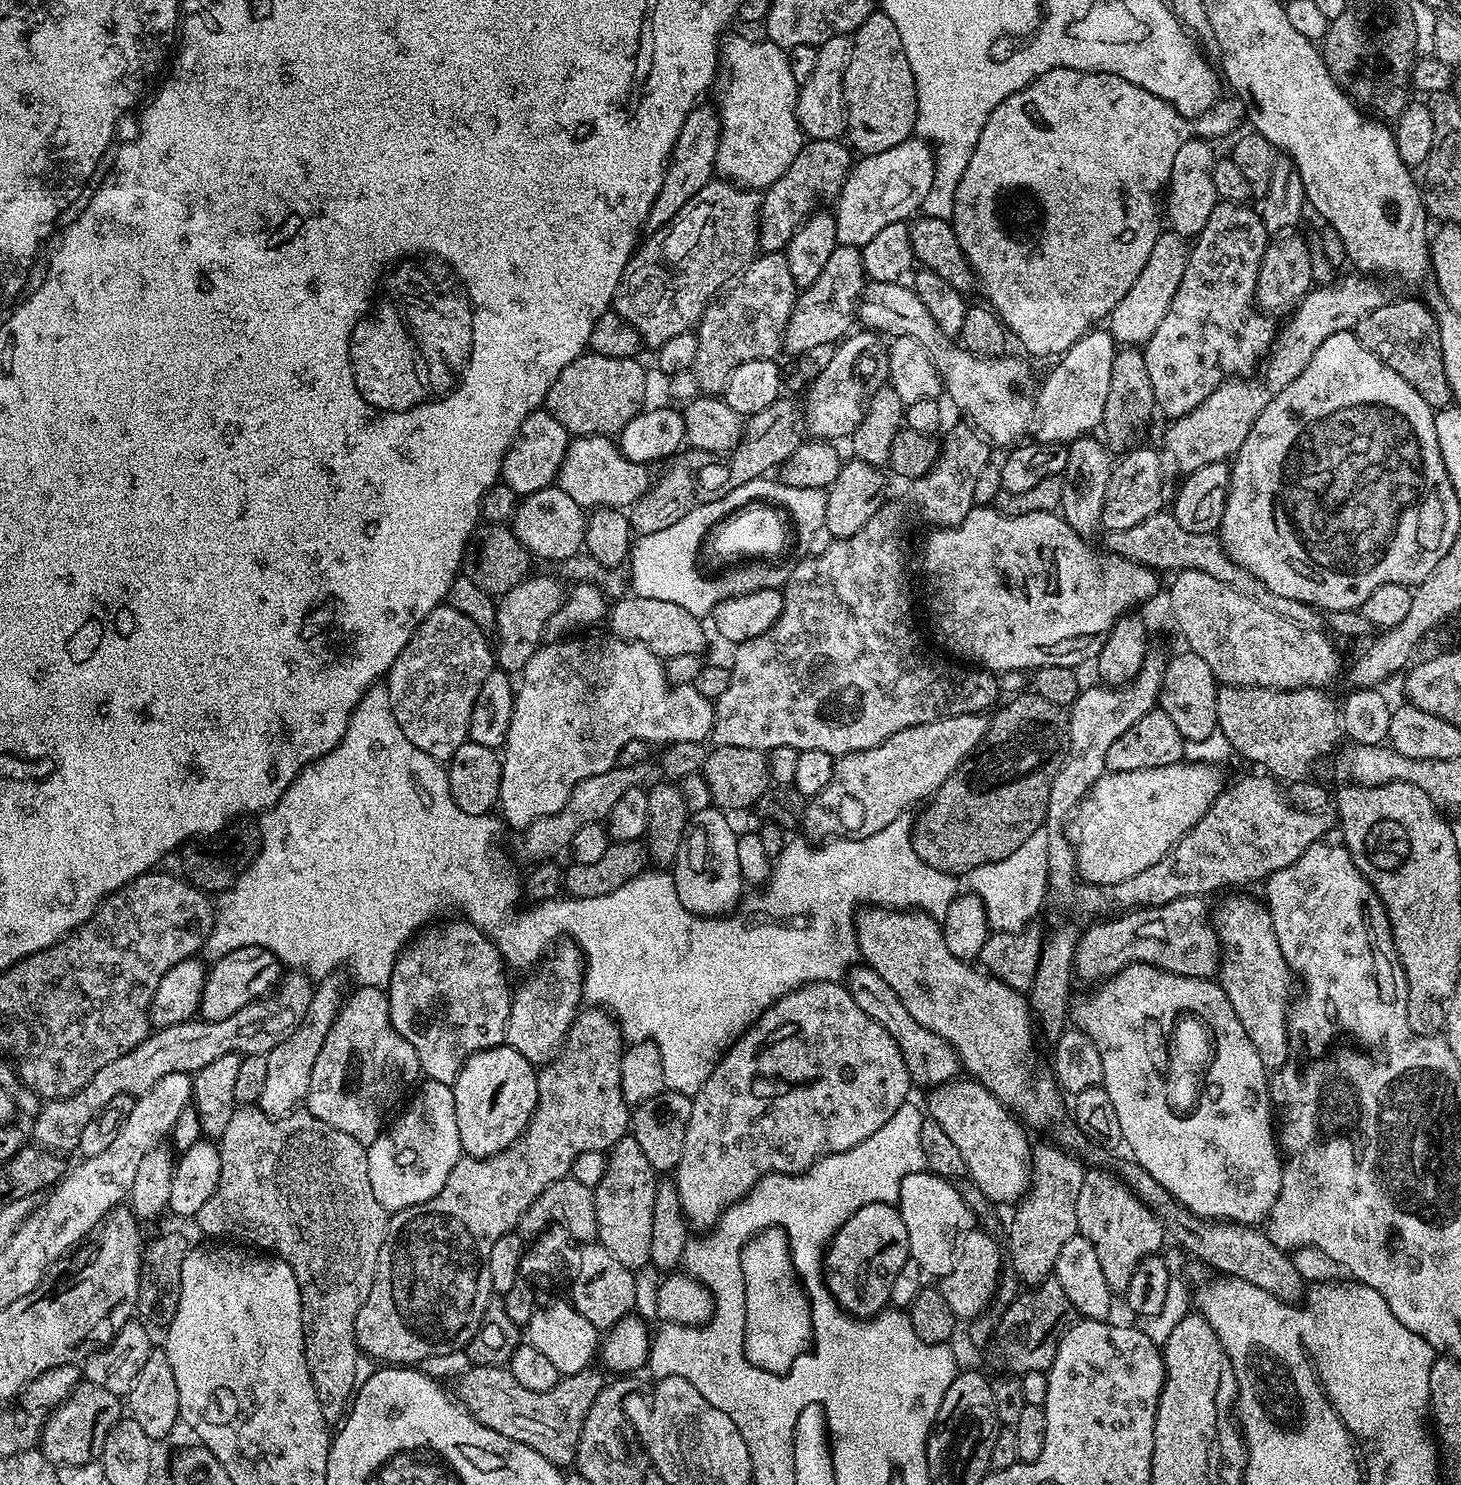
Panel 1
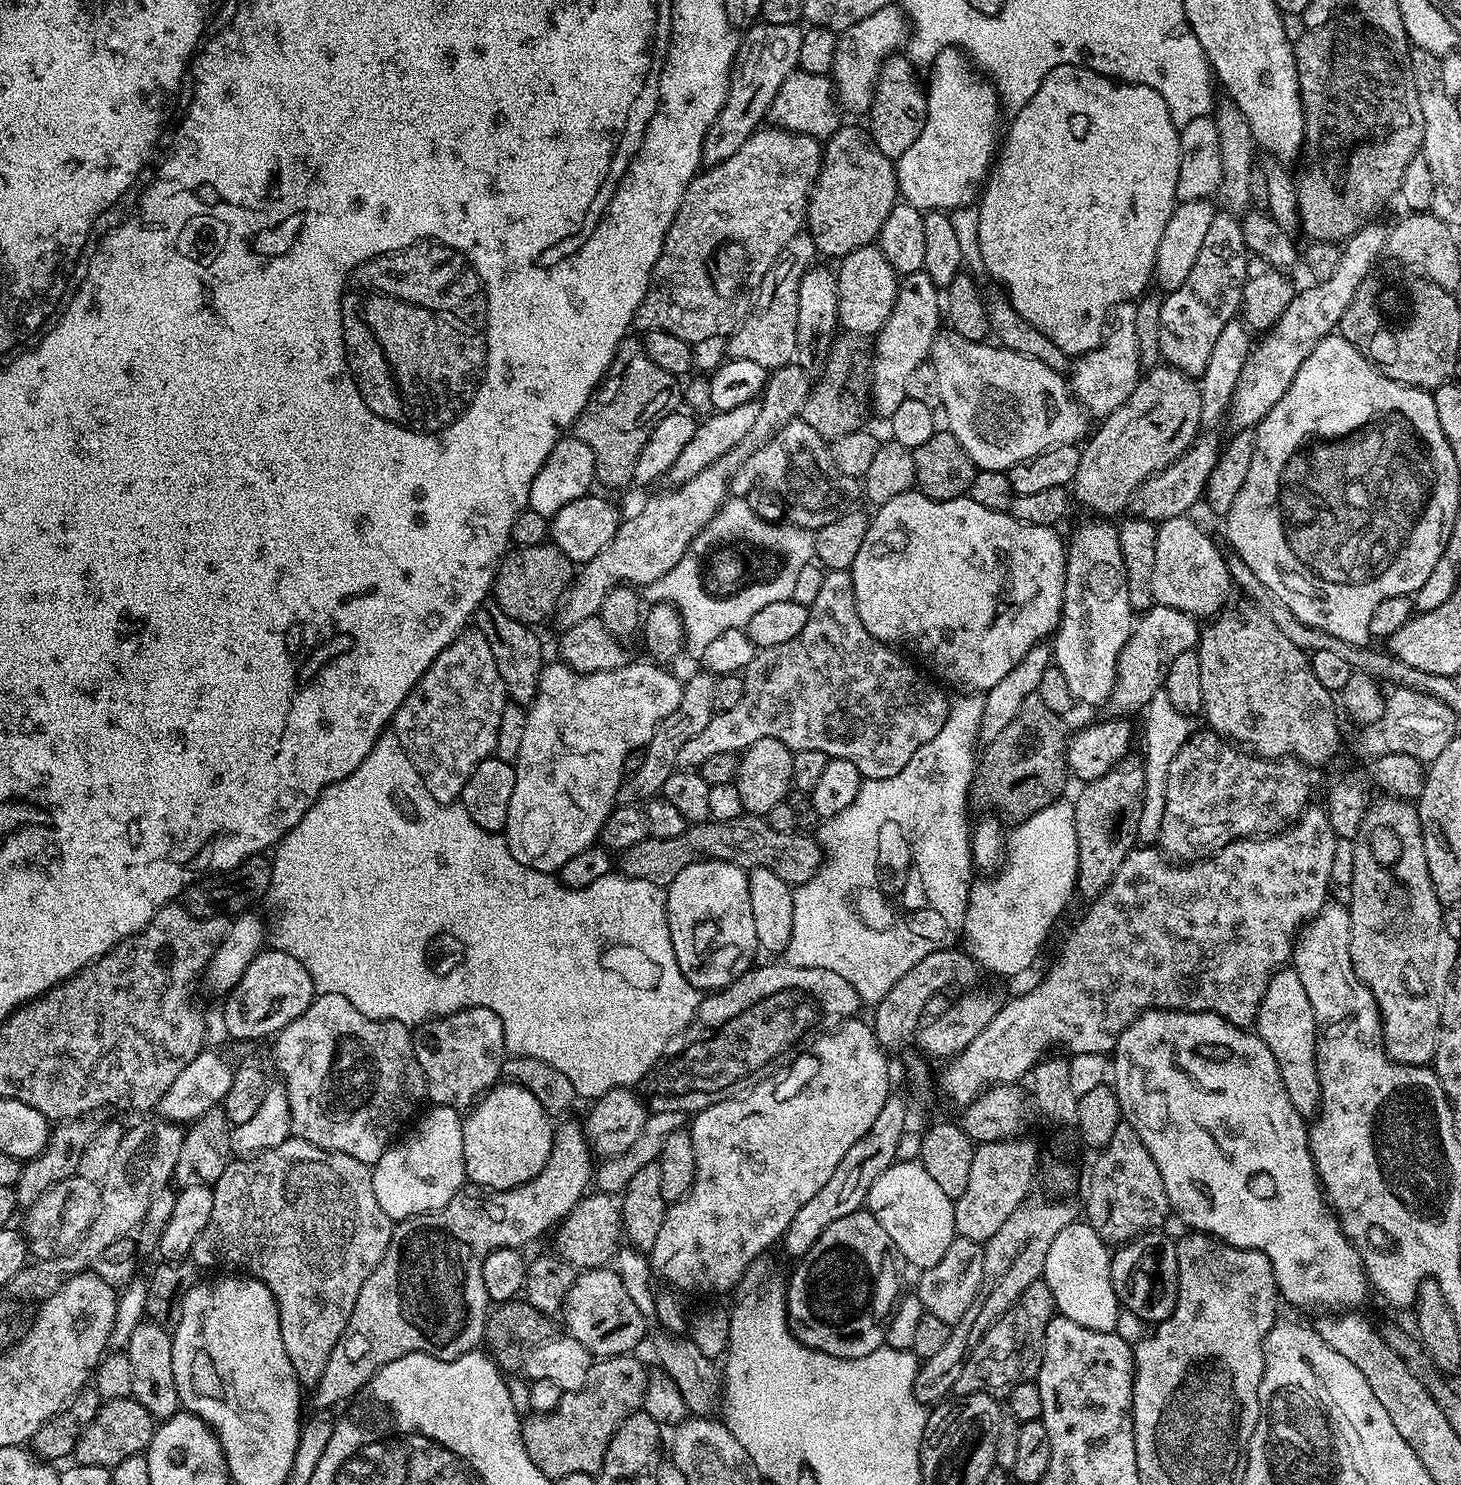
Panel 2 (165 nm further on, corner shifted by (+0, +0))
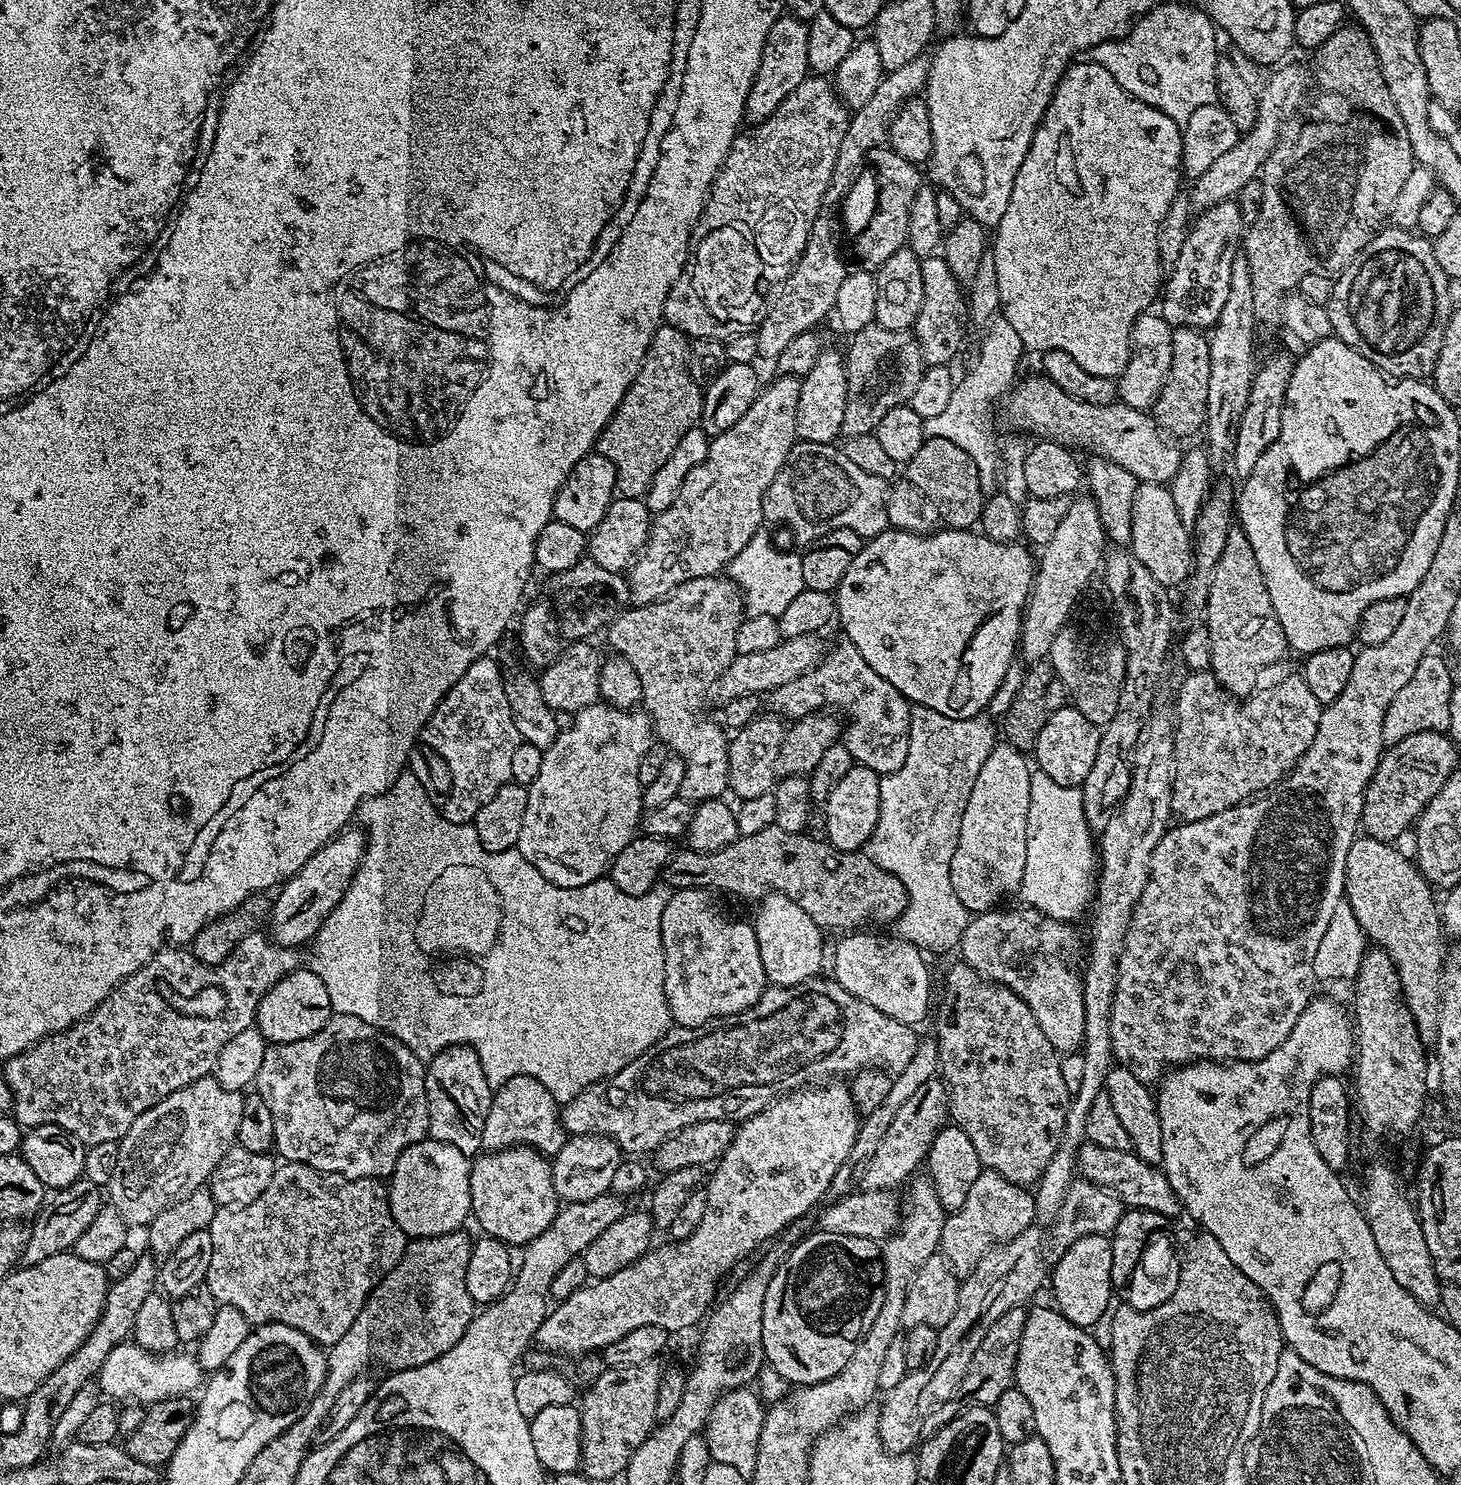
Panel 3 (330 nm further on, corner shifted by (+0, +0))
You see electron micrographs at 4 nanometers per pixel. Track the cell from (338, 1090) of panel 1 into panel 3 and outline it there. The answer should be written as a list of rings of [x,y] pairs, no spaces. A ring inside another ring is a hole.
[[[341,1012],[333,1014],[326,1022],[326,1026],[322,1026],[322,1030],[318,1030],[318,1034],[314,1034],[310,1038],[302,1038],[298,1042],[286,1042],[285,1044],[269,1046],[262,1058],[262,1067],[259,1068],[256,1075],[254,1090],[260,1095],[262,1102],[266,1102],[266,1107],[270,1109],[270,1118],[274,1118],[272,1142],[275,1155],[281,1161],[305,1164],[319,1172],[345,1176],[348,1180],[357,1180],[358,1178],[380,1180],[381,1178],[391,1177],[400,1155],[411,1144],[417,1144],[419,1140],[428,1136],[428,1099],[426,1098],[424,1069],[425,1065],[422,1061],[398,1038],[394,1038],[380,1028],[362,1022],[362,1018],[354,1018],[350,1014],[342,1014]]]

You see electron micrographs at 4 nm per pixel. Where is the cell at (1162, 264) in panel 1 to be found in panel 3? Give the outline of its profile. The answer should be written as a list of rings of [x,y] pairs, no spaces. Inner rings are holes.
[[[1281,67],[1276,77],[1264,88],[1264,93],[1259,93],[1259,104],[1257,106],[1257,121],[1248,132],[1241,135],[1240,140],[1226,154],[1221,154],[1212,163],[1206,174],[1195,177],[1192,190],[1190,190],[1191,204],[1193,209],[1203,210],[1214,206],[1223,200],[1231,200],[1236,197],[1246,186],[1246,182],[1257,179],[1261,175],[1264,163],[1269,154],[1274,150],[1276,140],[1280,136],[1282,115],[1280,116],[1280,95],[1292,88],[1296,80],[1296,72],[1292,68]]]

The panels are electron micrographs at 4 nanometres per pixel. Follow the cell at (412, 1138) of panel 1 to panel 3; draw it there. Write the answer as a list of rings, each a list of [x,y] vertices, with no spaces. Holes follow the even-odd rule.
[[[431,1138],[411,1144],[400,1155],[387,1189],[392,1217],[405,1236],[441,1236],[459,1232],[465,1227],[464,1219],[469,1219],[472,1210],[471,1169],[469,1157],[464,1156],[462,1150]]]

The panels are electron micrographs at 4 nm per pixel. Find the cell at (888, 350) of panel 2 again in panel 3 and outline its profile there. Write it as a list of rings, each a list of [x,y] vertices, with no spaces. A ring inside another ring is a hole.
[[[933,254],[921,259],[922,266],[922,310],[918,310],[918,318],[914,325],[914,335],[916,341],[920,343],[920,350],[925,365],[953,363],[952,359],[960,352],[960,347],[964,344],[964,322],[969,319],[968,302],[965,289],[950,274],[950,266],[944,261],[943,255]]]

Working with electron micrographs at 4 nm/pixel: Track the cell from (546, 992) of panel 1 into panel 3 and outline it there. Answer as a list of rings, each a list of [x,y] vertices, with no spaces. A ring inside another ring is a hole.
[[[515,1076],[500,1085],[492,1093],[490,1110],[486,1114],[486,1122],[480,1133],[482,1145],[489,1152],[496,1152],[500,1148],[514,1148],[523,1146],[534,1148],[546,1157],[553,1157],[562,1150],[568,1141],[569,1133],[564,1131],[564,1124],[560,1120],[561,1105],[533,1076]]]

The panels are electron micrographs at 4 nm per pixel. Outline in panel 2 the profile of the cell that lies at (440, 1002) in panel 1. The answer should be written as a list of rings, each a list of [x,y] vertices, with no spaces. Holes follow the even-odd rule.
[[[463,1008],[415,1025],[414,1054],[422,1066],[426,1096],[433,1105],[468,1110],[501,1079],[506,1053],[502,1018],[489,1008]]]

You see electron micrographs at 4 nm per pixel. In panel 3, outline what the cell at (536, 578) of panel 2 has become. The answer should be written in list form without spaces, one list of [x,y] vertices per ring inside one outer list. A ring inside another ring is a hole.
[[[590,558],[580,560],[578,566],[570,566],[570,570],[555,573],[551,580],[550,604],[558,631],[568,642],[584,642],[592,638],[588,636],[611,624],[630,604],[627,579],[621,573],[605,570]]]

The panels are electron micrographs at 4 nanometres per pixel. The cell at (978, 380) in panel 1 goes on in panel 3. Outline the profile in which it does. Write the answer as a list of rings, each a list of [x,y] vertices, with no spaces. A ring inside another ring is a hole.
[[[1043,374],[1017,379],[1010,389],[1007,404],[1008,420],[1014,427],[1021,428],[1021,433],[1033,432],[1036,438],[1047,438],[1077,449],[1089,448],[1092,454],[1122,466],[1122,470],[1130,470],[1138,481],[1167,485],[1180,466],[1182,448],[1176,445],[1179,443],[1169,438],[1147,411],[1139,408],[1119,402],[1102,406],[1078,402],[1078,398],[1062,394],[1060,387]]]

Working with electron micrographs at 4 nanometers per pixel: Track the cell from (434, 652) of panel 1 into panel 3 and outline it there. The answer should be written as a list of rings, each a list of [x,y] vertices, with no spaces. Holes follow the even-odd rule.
[[[480,657],[464,672],[462,678],[451,687],[451,690],[443,696],[438,702],[438,706],[430,714],[428,721],[422,726],[422,730],[416,736],[416,743],[410,750],[408,755],[407,767],[414,774],[414,778],[418,778],[418,782],[422,782],[422,786],[426,790],[426,794],[430,798],[430,802],[435,806],[442,818],[446,818],[455,824],[470,824],[473,823],[478,814],[478,810],[482,808],[498,792],[503,784],[511,781],[510,761],[514,758],[514,750],[522,742],[518,734],[518,726],[514,726],[514,718],[510,714],[510,702],[506,702],[504,674],[500,672],[499,666],[492,660],[493,657]]]

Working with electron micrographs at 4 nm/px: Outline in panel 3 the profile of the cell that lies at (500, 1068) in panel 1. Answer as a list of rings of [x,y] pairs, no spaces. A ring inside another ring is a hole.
[[[517,1146],[500,1148],[496,1152],[485,1151],[471,1161],[470,1198],[471,1215],[480,1223],[480,1232],[509,1246],[528,1244],[550,1222],[554,1222],[562,1201],[554,1190],[552,1165],[549,1157],[534,1148]]]

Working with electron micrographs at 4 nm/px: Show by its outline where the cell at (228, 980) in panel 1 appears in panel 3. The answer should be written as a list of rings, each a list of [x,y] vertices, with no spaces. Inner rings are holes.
[[[301,966],[283,976],[258,1002],[254,1027],[263,1034],[269,1045],[298,1042],[318,1034],[333,1014],[330,994],[326,994],[322,978],[318,978],[311,967]]]

